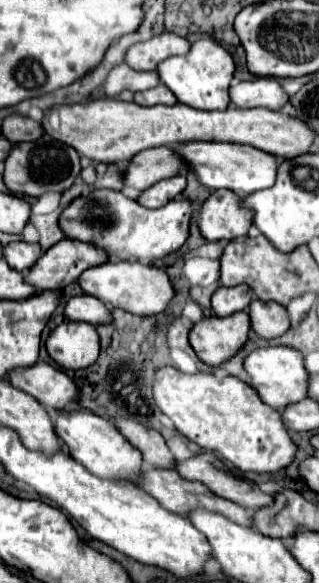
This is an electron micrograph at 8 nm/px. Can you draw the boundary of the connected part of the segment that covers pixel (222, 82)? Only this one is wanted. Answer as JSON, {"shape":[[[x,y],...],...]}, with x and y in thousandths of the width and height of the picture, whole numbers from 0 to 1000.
{"shape":[[[627,65],[602,75],[596,93],[539,96],[502,106],[495,117],[508,144],[520,144],[558,175],[621,185],[621,189],[702,189],[721,182],[721,137],[734,134],[734,103],[727,96],[665,65]]]}

